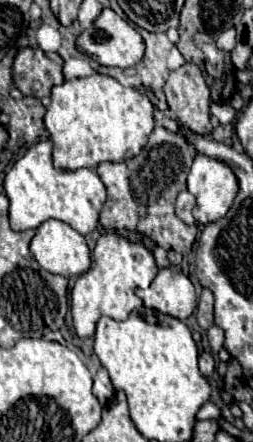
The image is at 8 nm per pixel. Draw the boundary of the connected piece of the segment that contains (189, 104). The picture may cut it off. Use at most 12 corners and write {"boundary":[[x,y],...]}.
{"boundary":[[195,64],[163,88],[183,126],[209,134],[209,88]]}

